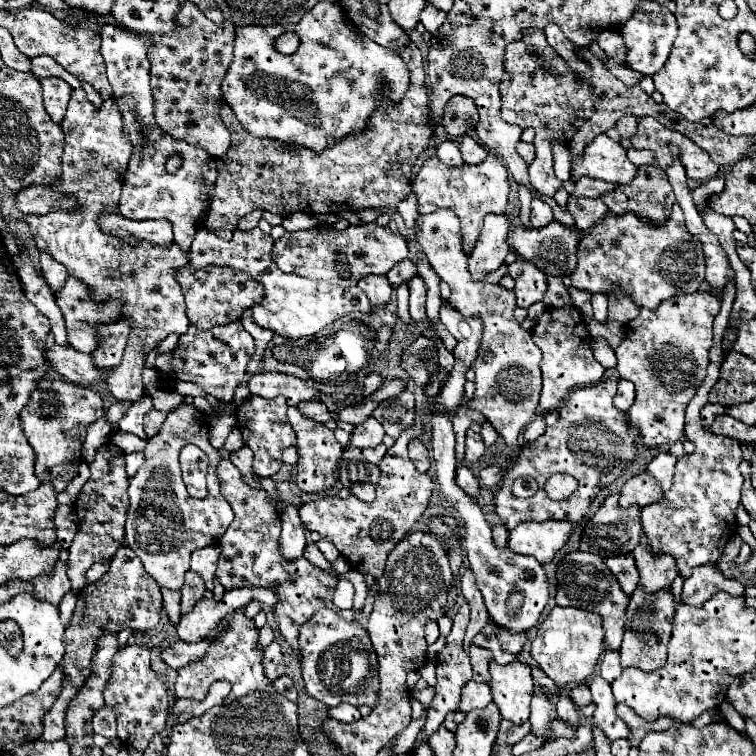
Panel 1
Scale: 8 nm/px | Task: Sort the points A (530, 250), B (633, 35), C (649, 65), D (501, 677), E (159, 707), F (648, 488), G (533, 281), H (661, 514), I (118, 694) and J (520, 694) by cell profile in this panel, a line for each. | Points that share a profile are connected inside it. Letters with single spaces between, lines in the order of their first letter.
A
B C
D J
E I
F
G
H

